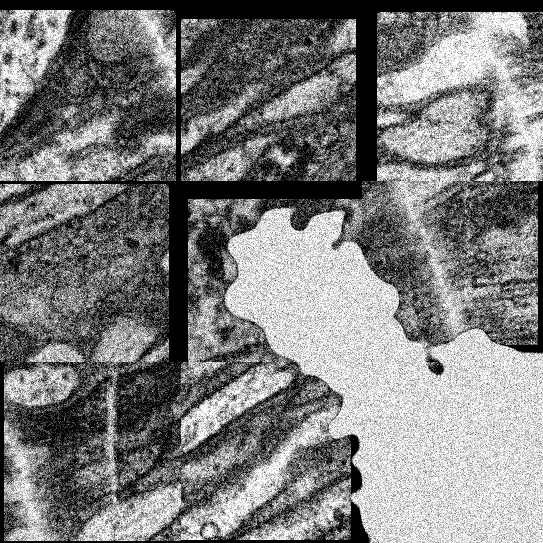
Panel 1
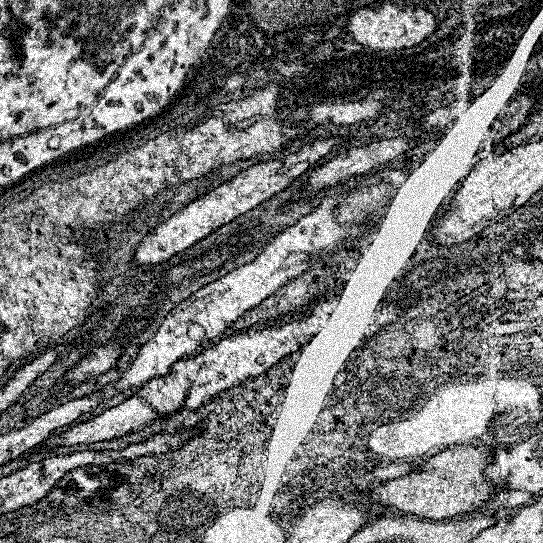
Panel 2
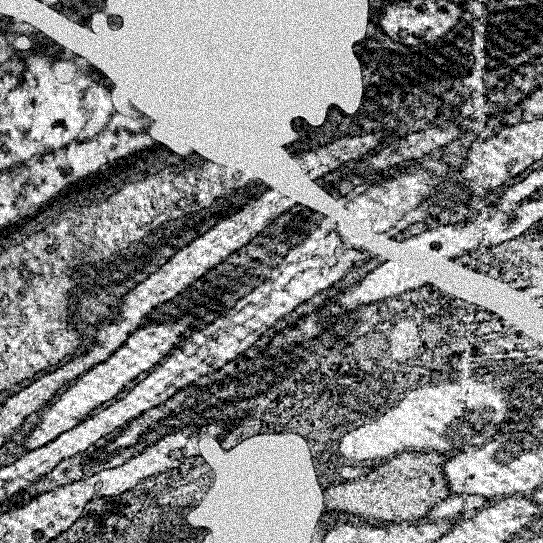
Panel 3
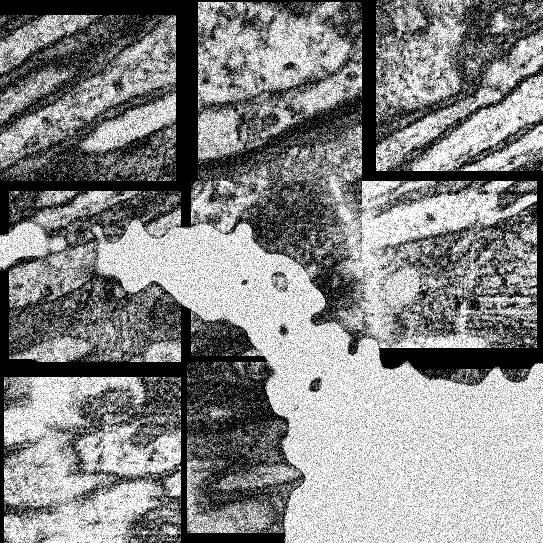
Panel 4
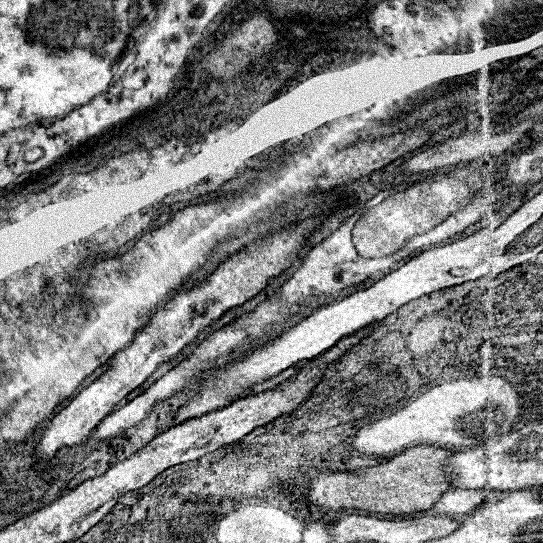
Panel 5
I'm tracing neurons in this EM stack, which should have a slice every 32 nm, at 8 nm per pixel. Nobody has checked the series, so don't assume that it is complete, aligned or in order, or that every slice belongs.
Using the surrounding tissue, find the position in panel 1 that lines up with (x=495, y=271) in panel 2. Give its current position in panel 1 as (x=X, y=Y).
(x=468, y=234)

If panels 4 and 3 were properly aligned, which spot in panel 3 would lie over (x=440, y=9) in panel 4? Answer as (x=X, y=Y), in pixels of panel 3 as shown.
(x=40, y=270)

